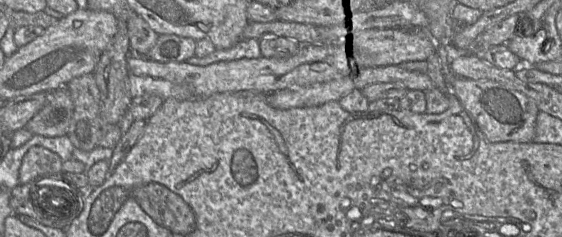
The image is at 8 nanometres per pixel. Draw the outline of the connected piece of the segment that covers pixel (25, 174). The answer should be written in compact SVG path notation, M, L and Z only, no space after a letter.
M42 146L31 147L22 159L19 171L19 183L36 182L42 177L62 174L63 160L54 152Z

